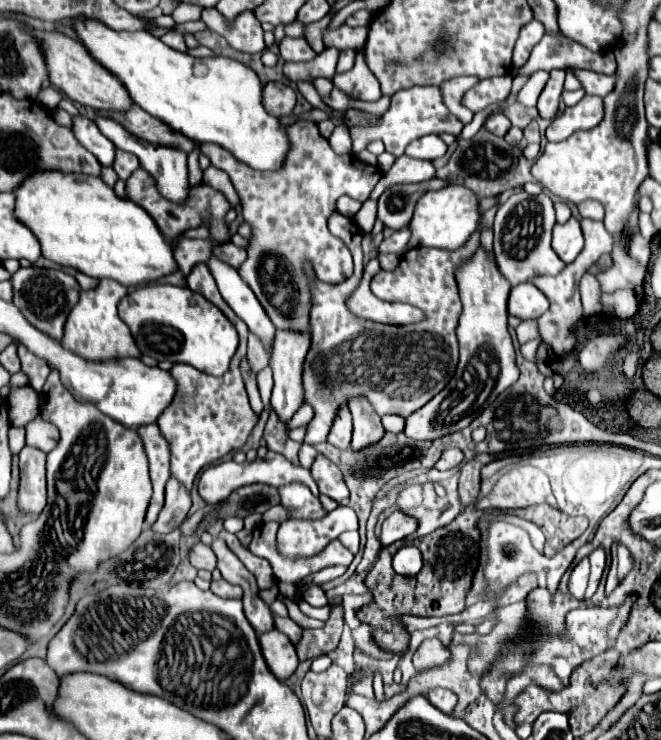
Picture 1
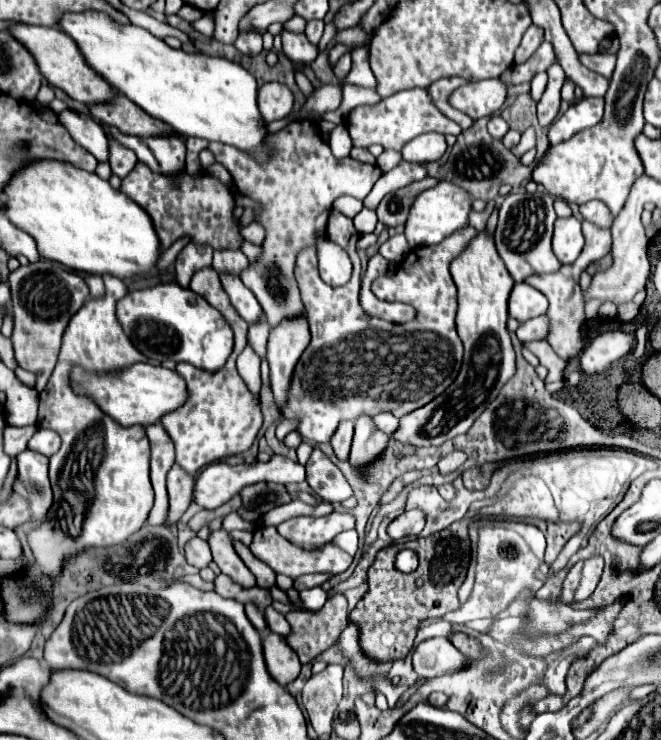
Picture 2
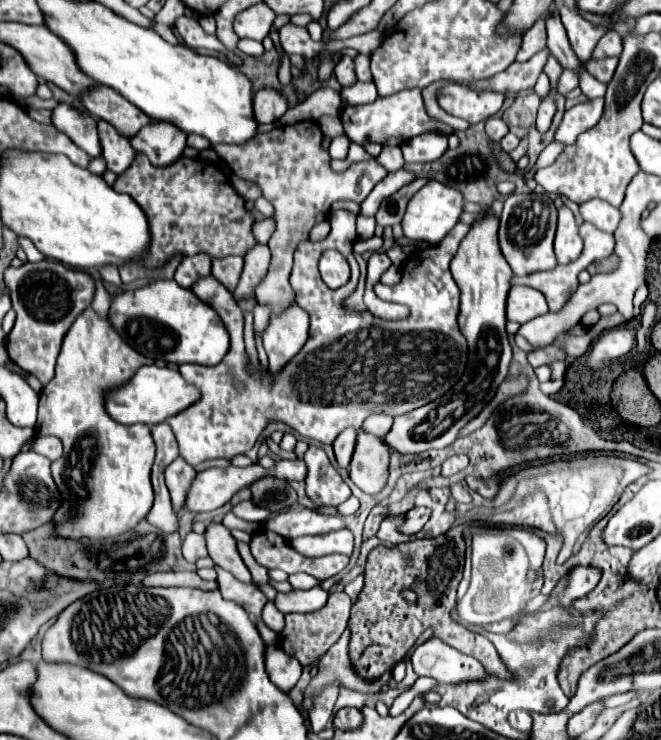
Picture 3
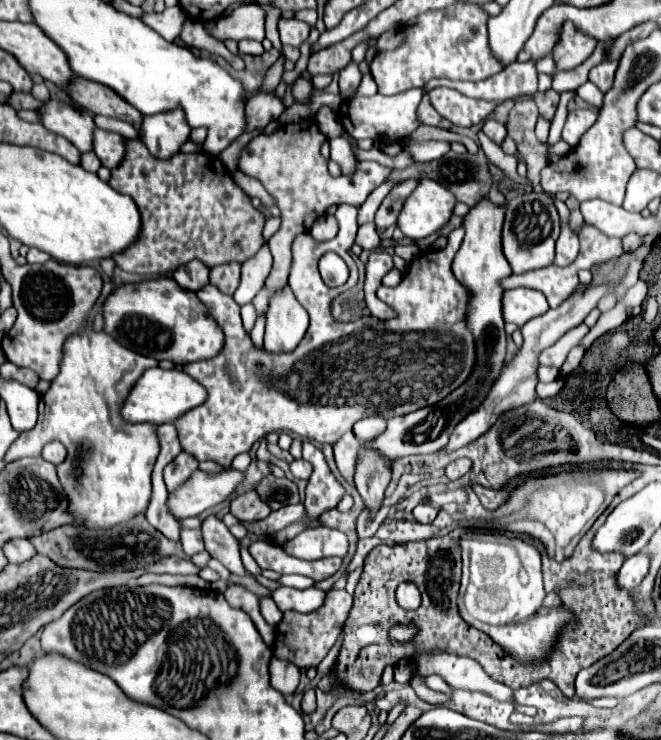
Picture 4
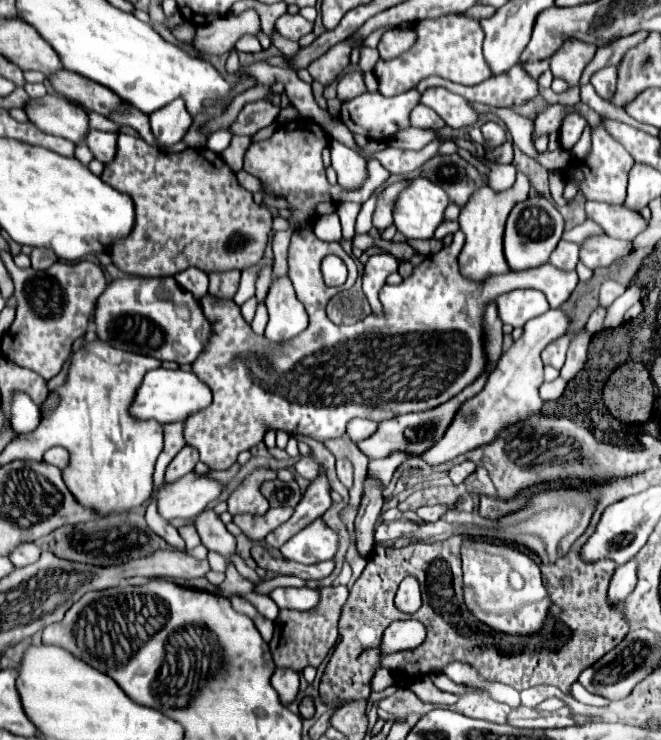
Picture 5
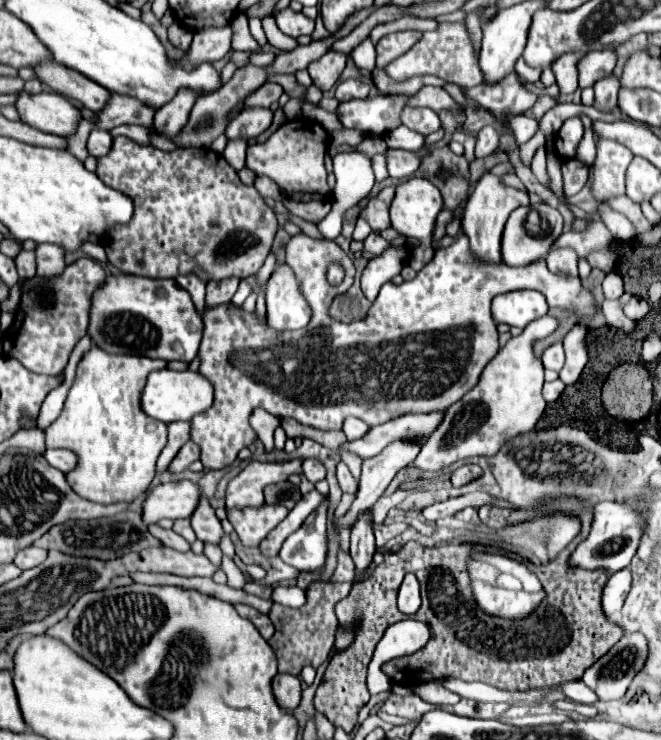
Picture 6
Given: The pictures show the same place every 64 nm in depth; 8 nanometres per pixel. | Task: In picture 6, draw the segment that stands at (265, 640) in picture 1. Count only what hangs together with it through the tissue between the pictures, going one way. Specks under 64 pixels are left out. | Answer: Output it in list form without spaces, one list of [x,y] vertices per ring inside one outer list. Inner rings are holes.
[[[278,674],[272,682],[272,692],[276,696],[276,702],[282,710],[290,712],[294,708],[298,708],[300,698],[302,698],[302,688],[300,688],[300,680],[296,676],[284,676]]]

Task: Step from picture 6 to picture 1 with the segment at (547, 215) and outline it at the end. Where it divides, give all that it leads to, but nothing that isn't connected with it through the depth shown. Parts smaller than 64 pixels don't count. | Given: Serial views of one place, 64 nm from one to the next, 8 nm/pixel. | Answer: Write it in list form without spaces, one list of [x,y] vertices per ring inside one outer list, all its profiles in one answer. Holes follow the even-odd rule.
[[[524,190],[514,192],[504,204],[498,206],[494,220],[494,256],[500,272],[510,280],[512,286],[528,282],[534,276],[556,276],[564,268],[564,262],[550,246],[554,224],[556,216],[548,192],[538,196],[530,196]]]

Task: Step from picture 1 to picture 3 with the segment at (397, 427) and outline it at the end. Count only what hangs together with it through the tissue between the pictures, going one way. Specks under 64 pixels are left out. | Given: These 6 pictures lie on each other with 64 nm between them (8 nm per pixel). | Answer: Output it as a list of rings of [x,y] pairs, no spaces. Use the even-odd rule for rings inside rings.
[[[372,414],[372,416],[368,416],[368,418],[362,422],[360,430],[368,432],[368,434],[384,436],[384,432],[388,432],[390,426],[392,426],[392,418],[390,418],[390,416],[386,416],[386,414]]]

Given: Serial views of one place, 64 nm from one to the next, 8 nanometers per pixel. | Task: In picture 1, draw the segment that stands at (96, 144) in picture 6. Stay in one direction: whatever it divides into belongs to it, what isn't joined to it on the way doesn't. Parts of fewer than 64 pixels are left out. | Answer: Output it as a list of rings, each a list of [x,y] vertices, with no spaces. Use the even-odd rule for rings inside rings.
[[[116,150],[116,158],[114,158],[114,164],[112,168],[116,170],[118,178],[120,180],[128,180],[128,176],[140,166],[140,160],[130,154],[130,152],[124,152],[124,150]]]

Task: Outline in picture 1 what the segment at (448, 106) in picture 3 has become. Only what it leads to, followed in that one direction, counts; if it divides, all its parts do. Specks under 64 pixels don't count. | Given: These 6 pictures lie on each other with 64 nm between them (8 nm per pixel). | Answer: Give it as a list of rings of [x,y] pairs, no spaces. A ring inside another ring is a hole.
[[[510,74],[480,80],[474,88],[470,88],[462,96],[462,106],[472,110],[474,114],[482,112],[492,104],[500,104],[510,94],[510,86],[512,86],[512,76]]]

